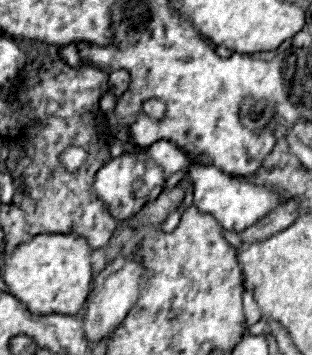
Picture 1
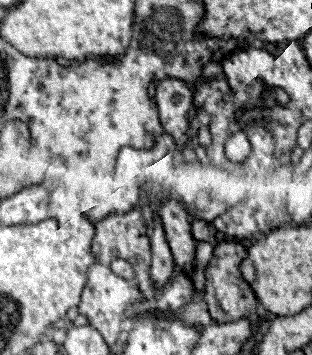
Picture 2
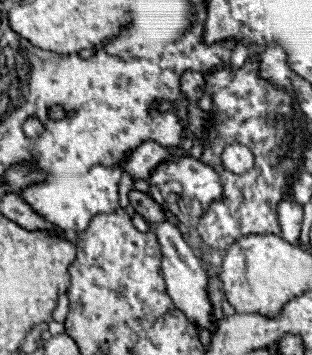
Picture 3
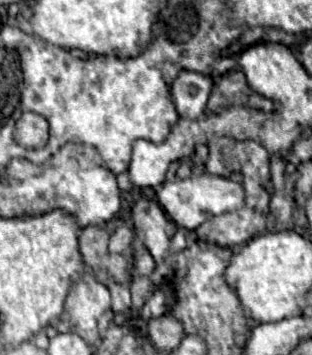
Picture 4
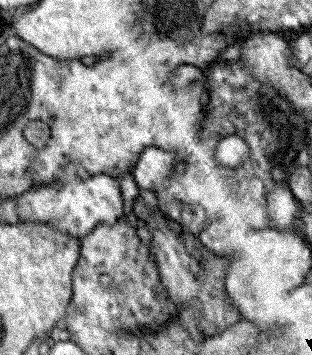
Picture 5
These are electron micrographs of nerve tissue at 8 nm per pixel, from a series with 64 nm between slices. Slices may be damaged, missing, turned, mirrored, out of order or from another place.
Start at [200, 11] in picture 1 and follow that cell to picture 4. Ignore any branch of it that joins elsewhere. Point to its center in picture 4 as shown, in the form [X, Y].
[117, 20]

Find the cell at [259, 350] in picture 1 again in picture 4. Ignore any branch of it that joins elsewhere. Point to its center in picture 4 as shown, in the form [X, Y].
[69, 352]

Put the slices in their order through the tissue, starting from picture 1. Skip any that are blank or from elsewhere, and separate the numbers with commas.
1, 3, 5, 2, 4

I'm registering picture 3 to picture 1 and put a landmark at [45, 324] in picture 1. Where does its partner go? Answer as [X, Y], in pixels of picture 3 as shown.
[266, 324]

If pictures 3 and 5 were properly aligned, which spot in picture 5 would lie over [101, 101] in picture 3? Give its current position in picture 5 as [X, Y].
[104, 108]

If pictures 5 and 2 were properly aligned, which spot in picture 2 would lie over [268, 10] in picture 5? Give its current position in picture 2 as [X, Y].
[253, 25]

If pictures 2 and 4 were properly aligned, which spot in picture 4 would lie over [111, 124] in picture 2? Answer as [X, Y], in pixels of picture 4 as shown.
[129, 116]

